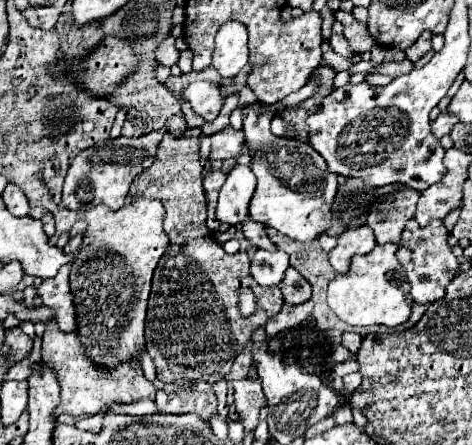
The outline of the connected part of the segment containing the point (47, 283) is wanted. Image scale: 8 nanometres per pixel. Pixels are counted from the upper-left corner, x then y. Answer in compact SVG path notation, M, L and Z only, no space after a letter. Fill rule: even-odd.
M70 264L62 266L54 278L46 278L38 286L38 296L42 304L54 310L54 320L62 332L72 332L76 326L74 304L72 304L70 286L68 286L68 274L70 274Z

